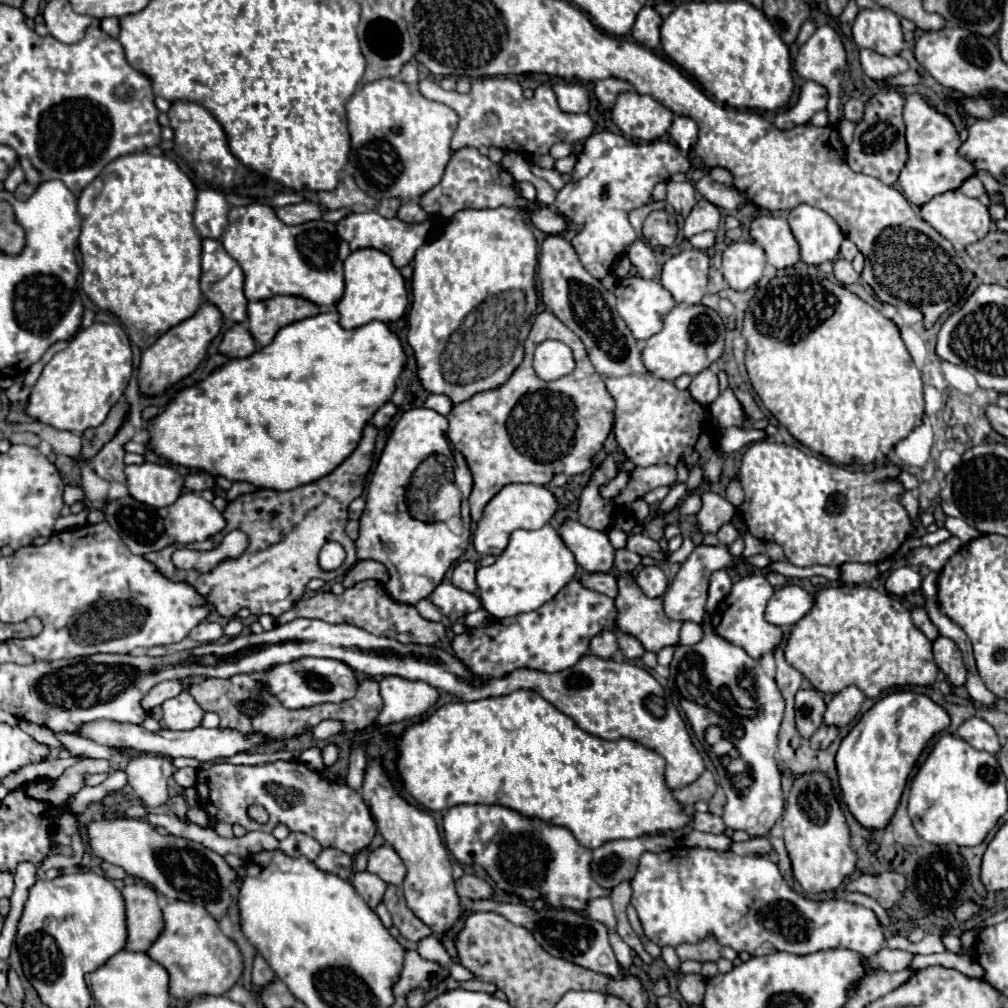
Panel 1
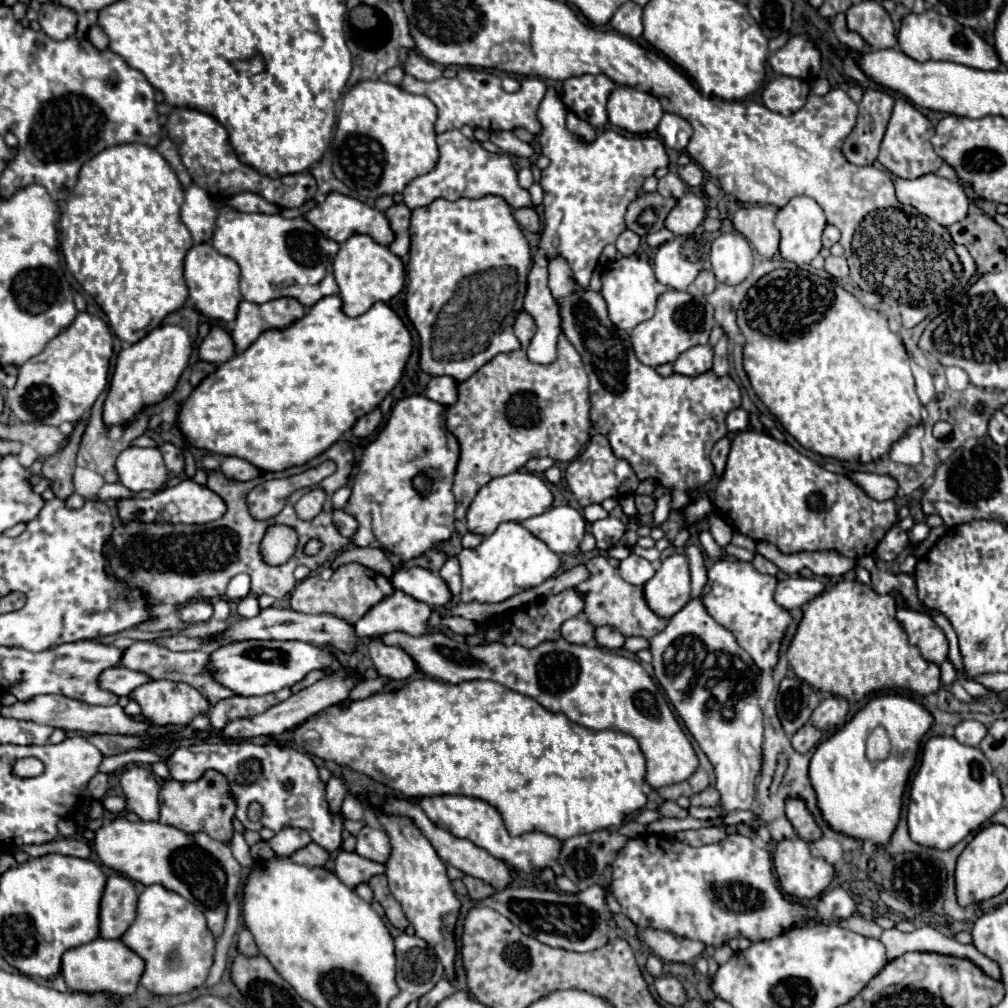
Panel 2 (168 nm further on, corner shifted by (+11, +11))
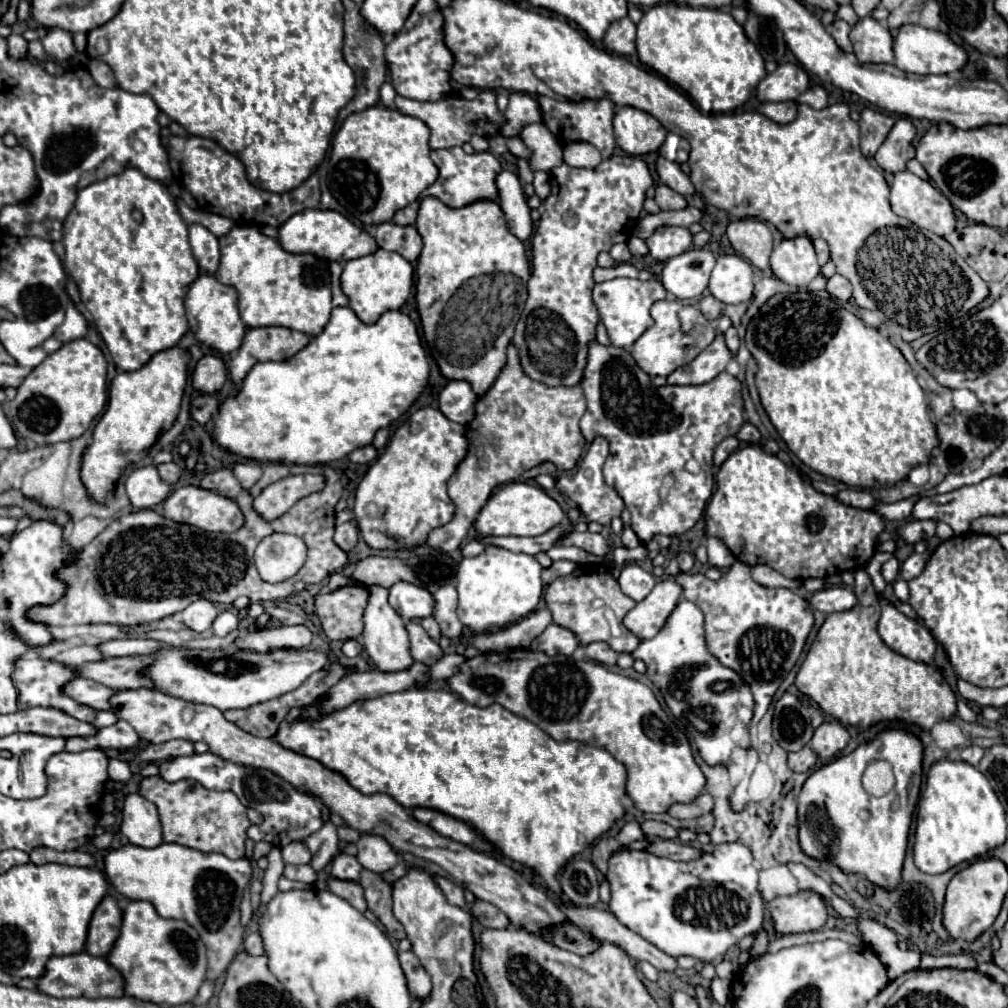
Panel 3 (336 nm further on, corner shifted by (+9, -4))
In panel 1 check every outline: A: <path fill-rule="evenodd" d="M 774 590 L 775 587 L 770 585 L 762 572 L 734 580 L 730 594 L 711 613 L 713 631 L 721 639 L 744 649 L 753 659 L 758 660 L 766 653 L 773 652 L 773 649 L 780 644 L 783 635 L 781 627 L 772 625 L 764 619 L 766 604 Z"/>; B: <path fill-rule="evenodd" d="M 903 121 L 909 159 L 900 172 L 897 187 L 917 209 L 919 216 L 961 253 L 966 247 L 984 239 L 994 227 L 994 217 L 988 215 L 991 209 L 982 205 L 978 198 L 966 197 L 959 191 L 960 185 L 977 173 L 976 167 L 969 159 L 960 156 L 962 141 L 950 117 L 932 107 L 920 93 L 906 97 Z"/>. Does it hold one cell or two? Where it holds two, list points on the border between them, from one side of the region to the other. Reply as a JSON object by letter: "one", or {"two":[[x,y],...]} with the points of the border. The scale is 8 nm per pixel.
{"A":"one","B":{"two":[[958,189],[938,194],[925,202],[917,210]]}}

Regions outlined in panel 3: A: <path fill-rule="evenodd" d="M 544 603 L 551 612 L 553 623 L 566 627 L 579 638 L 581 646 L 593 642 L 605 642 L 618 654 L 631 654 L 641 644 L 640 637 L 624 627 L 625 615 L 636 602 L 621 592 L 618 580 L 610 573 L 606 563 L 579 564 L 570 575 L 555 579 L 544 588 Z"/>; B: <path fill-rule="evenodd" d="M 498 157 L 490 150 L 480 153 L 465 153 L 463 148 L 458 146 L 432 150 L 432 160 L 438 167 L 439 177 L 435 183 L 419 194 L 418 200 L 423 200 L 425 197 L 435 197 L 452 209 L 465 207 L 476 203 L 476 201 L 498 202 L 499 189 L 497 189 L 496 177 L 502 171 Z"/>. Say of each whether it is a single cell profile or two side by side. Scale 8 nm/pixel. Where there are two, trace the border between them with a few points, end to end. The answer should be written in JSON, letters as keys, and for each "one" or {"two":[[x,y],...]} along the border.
{"A":"one","B":"one"}

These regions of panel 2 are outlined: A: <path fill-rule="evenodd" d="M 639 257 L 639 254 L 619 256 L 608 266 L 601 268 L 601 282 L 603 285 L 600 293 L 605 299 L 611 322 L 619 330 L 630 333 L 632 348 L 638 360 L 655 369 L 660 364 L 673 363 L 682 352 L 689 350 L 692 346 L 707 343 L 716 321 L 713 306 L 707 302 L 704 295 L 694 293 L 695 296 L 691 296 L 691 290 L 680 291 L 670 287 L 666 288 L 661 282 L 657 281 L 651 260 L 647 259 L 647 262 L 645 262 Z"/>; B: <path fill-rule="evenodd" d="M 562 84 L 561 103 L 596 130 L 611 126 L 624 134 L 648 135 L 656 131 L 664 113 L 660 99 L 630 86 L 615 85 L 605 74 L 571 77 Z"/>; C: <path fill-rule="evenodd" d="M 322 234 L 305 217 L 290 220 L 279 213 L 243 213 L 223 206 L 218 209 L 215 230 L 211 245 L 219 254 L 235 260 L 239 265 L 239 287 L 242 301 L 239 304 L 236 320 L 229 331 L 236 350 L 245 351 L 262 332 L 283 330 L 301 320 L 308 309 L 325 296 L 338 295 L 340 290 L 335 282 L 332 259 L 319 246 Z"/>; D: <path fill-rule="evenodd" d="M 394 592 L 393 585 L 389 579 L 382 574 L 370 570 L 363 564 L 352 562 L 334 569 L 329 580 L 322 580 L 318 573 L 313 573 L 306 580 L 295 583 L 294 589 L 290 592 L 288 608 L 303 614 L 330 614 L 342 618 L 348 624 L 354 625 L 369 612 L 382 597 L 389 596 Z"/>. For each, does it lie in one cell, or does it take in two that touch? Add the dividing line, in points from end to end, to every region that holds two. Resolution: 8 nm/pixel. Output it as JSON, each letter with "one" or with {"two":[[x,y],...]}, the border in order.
{"A":{"two":[[666,288],[656,298],[653,314],[648,319],[638,323],[629,332]]},"B":{"two":[[616,85],[608,95],[606,102],[607,122],[609,125]]},"C":{"two":[[242,300],[246,299],[253,303],[263,303],[279,297],[293,297],[307,309]]},"D":"one"}

